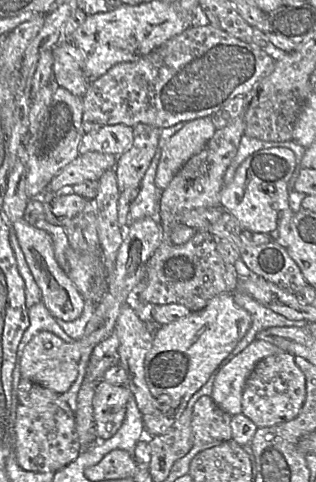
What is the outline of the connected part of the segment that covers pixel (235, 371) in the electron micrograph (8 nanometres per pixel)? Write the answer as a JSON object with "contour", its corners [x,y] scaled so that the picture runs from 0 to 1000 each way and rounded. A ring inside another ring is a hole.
{"contour":[[[797,707],[690,768],[668,826],[725,861],[766,859],[766,817],[782,784],[823,747],[883,730],[896,728],[851,710]]]}

